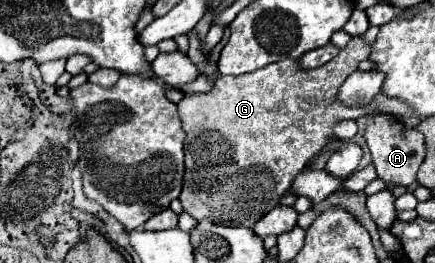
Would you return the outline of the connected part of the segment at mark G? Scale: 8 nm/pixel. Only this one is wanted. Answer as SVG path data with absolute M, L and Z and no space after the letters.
M357 36L351 38L351 42L331 62L319 66L317 70L301 70L297 60L283 60L279 64L269 64L241 76L219 76L213 90L205 94L185 94L177 104L183 130L187 134L185 178L183 192L179 196L185 212L195 220L209 220L219 226L253 228L259 218L263 218L267 212L271 212L271 208L279 204L281 196L291 188L295 174L299 174L305 164L325 148L335 122L345 118L361 118L373 112L405 116L407 106L383 94L375 96L375 100L363 108L347 108L335 100L335 94L343 80L357 70L357 64L361 60L367 60L369 52L371 44Z

